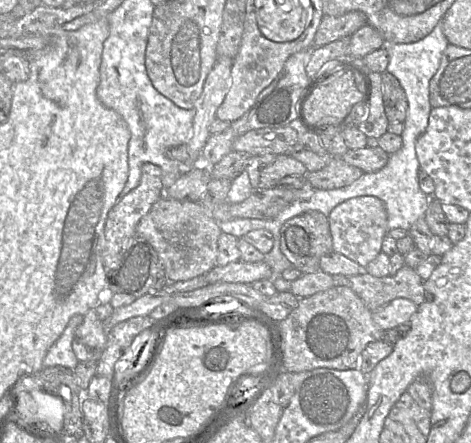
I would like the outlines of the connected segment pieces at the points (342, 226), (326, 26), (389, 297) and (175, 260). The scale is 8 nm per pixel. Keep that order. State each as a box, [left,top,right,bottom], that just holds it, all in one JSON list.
[[328,196,388,267],[313,11,366,47],[349,265,425,313],[136,196,221,281]]

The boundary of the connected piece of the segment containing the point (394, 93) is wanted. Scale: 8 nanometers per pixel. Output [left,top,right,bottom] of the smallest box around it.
[382,72,408,123]

